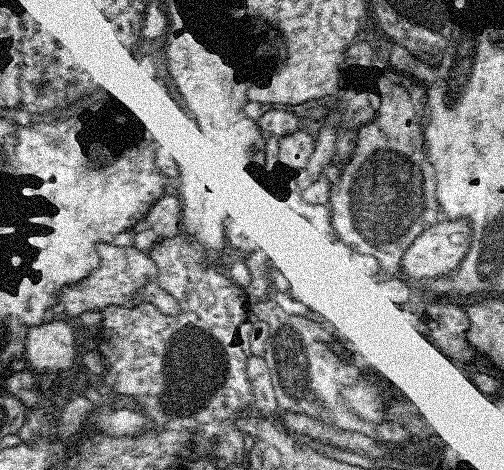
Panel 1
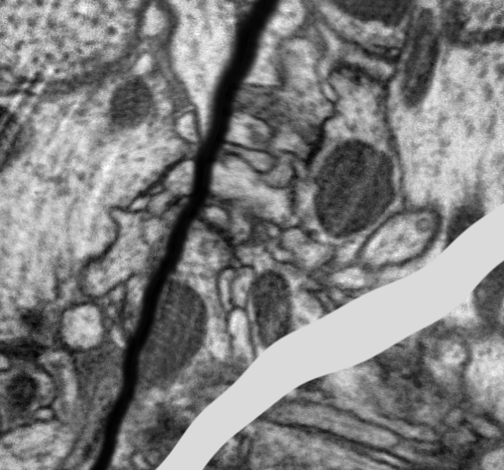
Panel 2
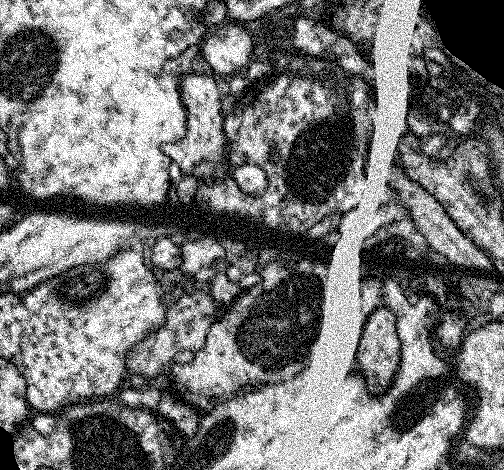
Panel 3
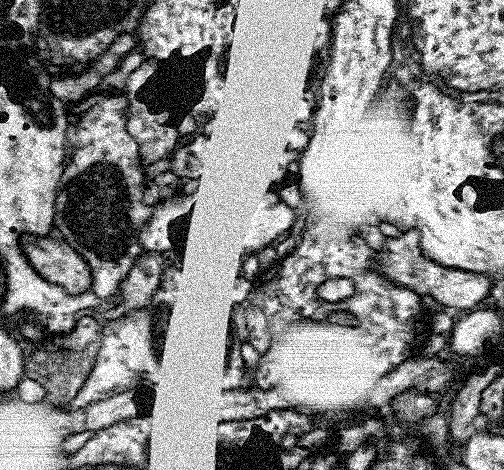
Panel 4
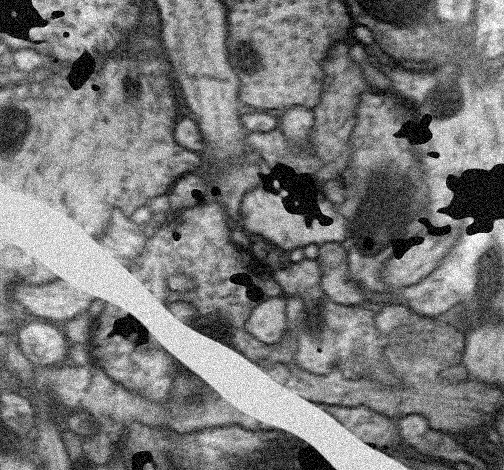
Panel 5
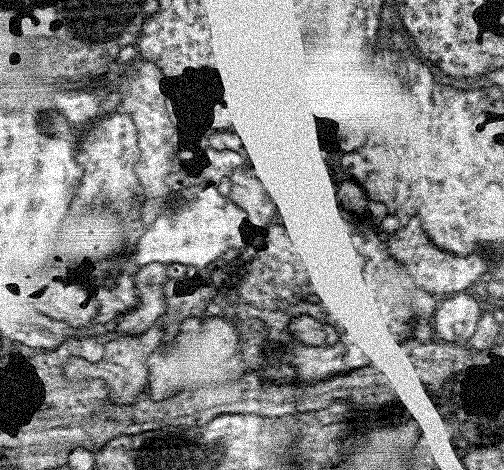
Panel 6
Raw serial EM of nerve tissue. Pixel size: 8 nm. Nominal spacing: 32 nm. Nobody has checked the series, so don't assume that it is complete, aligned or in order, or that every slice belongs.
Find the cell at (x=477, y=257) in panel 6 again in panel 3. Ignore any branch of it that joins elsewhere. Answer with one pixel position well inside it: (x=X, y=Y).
(x=197, y=152)

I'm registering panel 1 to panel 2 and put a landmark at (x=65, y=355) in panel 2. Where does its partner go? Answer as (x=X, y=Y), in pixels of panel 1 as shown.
(x=30, y=376)

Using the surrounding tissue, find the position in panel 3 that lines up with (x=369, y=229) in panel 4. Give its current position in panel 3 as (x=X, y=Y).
(x=183, y=190)

